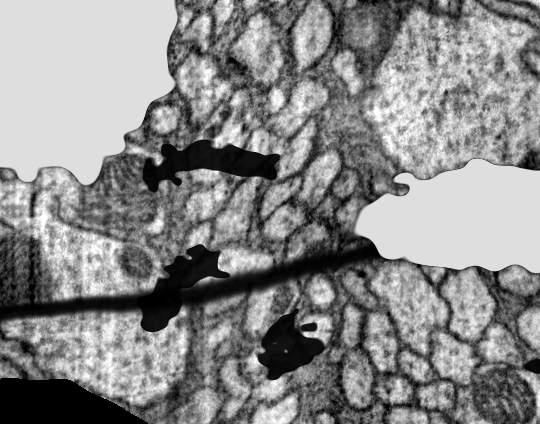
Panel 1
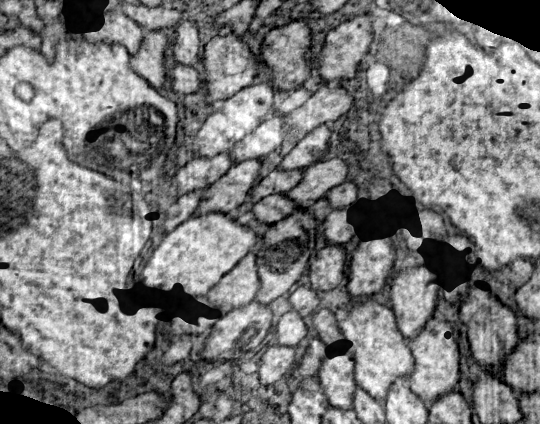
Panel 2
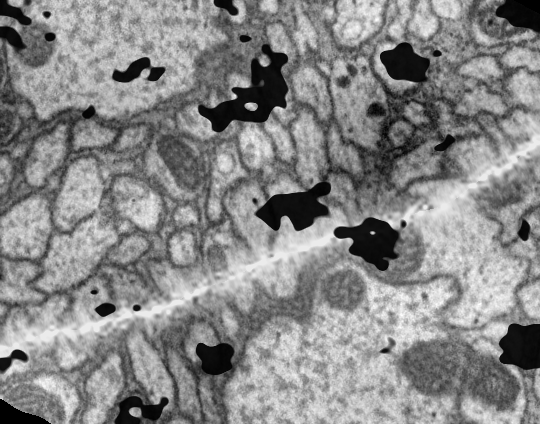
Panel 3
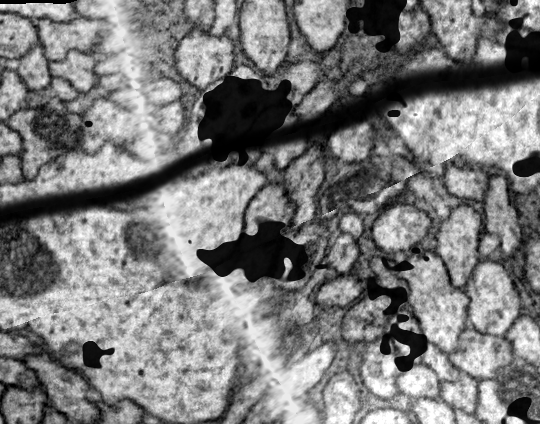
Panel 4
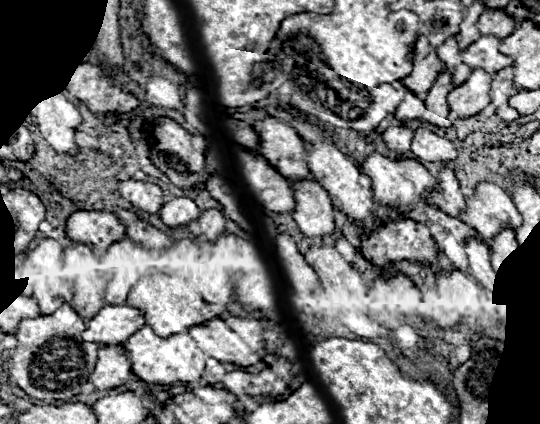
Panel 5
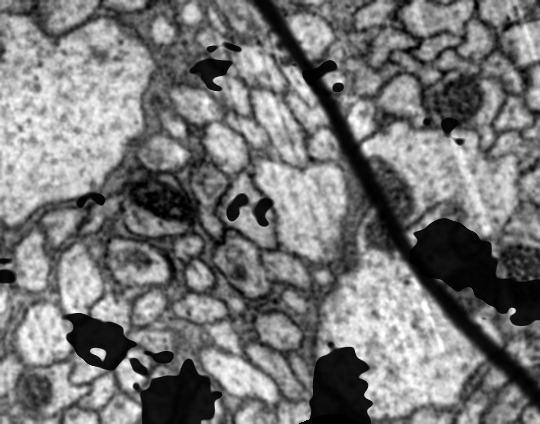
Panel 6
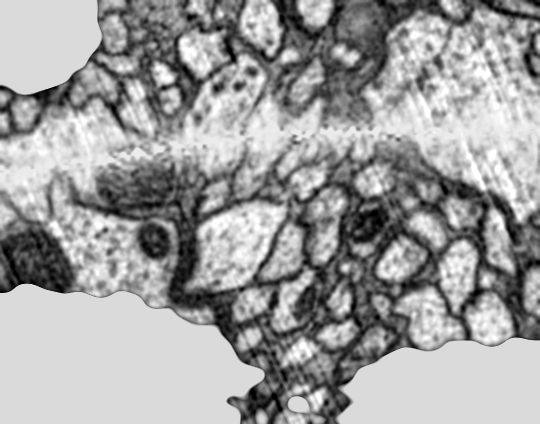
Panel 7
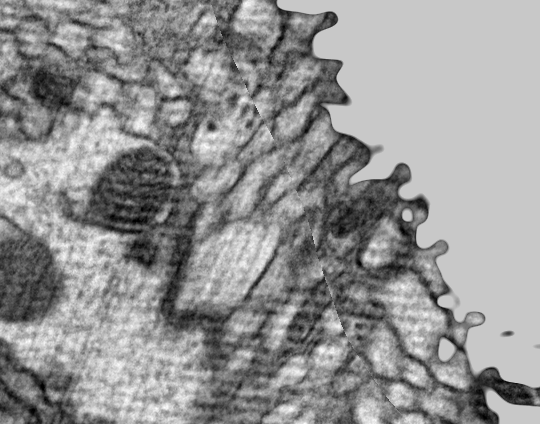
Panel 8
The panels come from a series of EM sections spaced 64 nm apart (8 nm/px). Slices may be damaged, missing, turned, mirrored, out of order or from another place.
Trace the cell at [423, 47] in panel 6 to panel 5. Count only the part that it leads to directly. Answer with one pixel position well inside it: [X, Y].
[484, 54]

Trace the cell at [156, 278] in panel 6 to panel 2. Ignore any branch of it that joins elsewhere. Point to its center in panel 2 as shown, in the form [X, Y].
[373, 261]

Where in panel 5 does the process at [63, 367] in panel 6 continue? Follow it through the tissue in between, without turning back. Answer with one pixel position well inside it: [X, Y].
[111, 325]

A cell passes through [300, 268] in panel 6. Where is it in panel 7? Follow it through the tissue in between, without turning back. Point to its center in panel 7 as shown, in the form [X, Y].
[253, 302]

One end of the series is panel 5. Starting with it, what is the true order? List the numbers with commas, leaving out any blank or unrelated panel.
5, 2, 1, 8, 7, 4, 3, 6

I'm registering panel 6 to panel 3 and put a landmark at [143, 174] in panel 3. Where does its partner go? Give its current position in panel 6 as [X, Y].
[136, 233]

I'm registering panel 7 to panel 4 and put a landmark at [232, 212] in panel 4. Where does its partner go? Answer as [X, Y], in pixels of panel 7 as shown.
[261, 232]

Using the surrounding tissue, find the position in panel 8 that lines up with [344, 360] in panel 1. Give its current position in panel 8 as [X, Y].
[352, 387]

